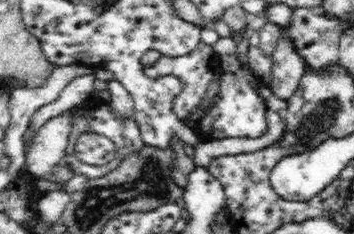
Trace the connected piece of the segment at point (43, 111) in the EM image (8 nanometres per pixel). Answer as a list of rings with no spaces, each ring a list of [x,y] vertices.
[[[84,74],[79,78],[74,78],[61,90],[60,95],[53,102],[45,104],[45,106],[41,106],[39,110],[36,110],[28,124],[23,141],[31,139],[47,120],[61,116],[61,114],[73,107],[91,100],[92,93],[95,90],[95,79],[95,74]]]

